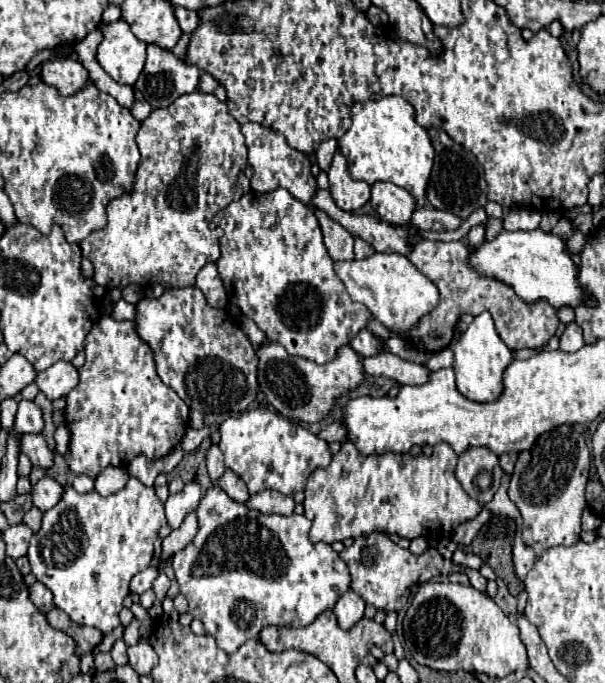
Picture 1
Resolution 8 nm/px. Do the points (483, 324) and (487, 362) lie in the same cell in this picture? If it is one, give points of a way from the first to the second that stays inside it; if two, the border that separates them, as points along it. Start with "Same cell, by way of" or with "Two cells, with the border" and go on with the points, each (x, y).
Same cell, by way of (479, 356)

